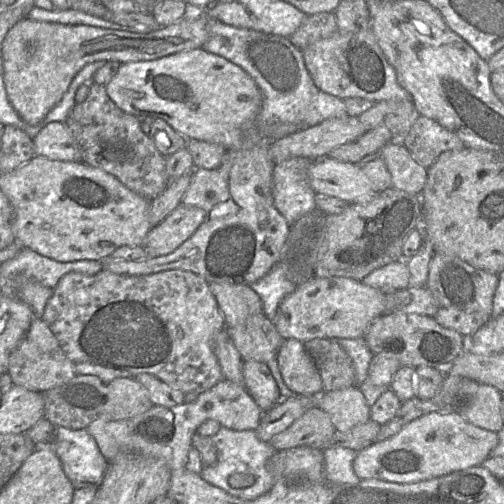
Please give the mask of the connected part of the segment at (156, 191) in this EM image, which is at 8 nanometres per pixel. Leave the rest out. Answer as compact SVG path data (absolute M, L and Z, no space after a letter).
M93 83L86 100L76 103L65 121L80 149L81 162L113 175L143 198L154 200L170 183L166 157L143 133L138 117L122 111L109 98L105 86Z

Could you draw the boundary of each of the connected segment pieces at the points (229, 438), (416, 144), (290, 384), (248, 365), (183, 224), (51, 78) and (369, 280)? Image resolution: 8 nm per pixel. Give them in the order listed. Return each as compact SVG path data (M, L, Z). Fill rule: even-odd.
M221 426L219 431L212 436L212 441L217 449L217 461L213 465L203 467L200 475L205 481L233 496L247 500L254 500L272 488L275 477L270 471L270 459L276 450L269 442L261 441L255 430L237 431ZM244 472L252 474L252 485L244 488L232 487L229 483L230 476Z
M422 115L411 126L401 144L426 169L431 167L442 153L465 148L457 135Z
M286 339L276 354L280 372L286 386L297 395L318 397L323 393L322 379L319 370L304 347L304 342Z
M244 360L242 384L263 412L282 400L279 387L266 363Z
M180 205L162 222L152 227L142 247L148 258L167 255L188 240L205 218L205 211Z
M188 4L183 19L148 33L24 18L8 31L2 42L4 84L8 99L23 121L36 125L60 102L75 75L85 65L99 60L120 63L150 61L201 48L209 37L210 19L199 8Z
M401 259L379 268L361 281L368 286L380 290L384 294L404 290L409 287L410 281L407 261Z

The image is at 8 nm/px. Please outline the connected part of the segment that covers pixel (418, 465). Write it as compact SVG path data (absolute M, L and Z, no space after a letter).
M457 411L430 413L410 422L394 436L358 452L353 470L361 480L415 483L480 466L497 444L497 433L472 425Z

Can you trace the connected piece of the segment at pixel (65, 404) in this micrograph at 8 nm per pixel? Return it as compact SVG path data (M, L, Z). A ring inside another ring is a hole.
M78 375L60 386L42 392L44 418L56 427L85 429L96 420L119 421L148 411L153 403L147 390L132 377L103 380L93 375Z

